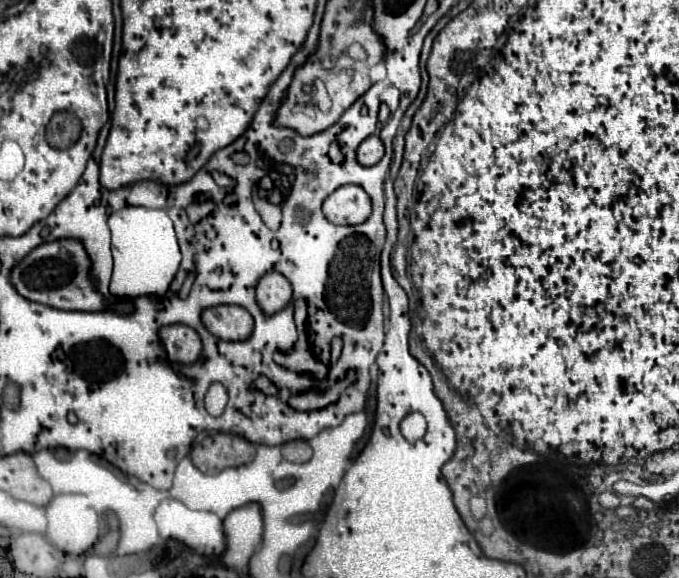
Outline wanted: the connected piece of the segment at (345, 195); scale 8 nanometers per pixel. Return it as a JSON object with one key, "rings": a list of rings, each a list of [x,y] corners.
{"rings":[[[342,185],[324,199],[324,215],[334,225],[360,225],[370,213],[370,195],[360,185]]]}

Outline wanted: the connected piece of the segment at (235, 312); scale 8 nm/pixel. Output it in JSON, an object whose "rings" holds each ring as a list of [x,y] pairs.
{"rings":[[[218,305],[202,313],[206,329],[222,341],[244,341],[254,329],[252,315],[240,305]]]}

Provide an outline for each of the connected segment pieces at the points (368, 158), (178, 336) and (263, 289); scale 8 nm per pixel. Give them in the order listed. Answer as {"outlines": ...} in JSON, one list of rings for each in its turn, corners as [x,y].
{"outlines":[[[[370,135],[368,139],[364,139],[356,151],[360,165],[376,165],[382,159],[382,155],[384,155],[384,145],[378,135]]],[[[188,325],[162,327],[160,341],[172,363],[182,363],[182,365],[196,363],[202,353],[202,341],[198,333]]],[[[270,271],[258,281],[256,299],[258,299],[258,305],[264,313],[268,313],[268,315],[278,313],[292,299],[292,285],[282,273]]]]}

